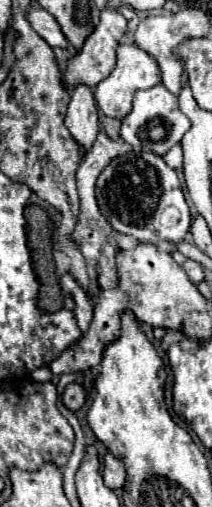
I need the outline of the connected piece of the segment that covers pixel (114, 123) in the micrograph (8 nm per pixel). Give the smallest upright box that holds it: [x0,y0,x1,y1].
[101,115,121,139]

